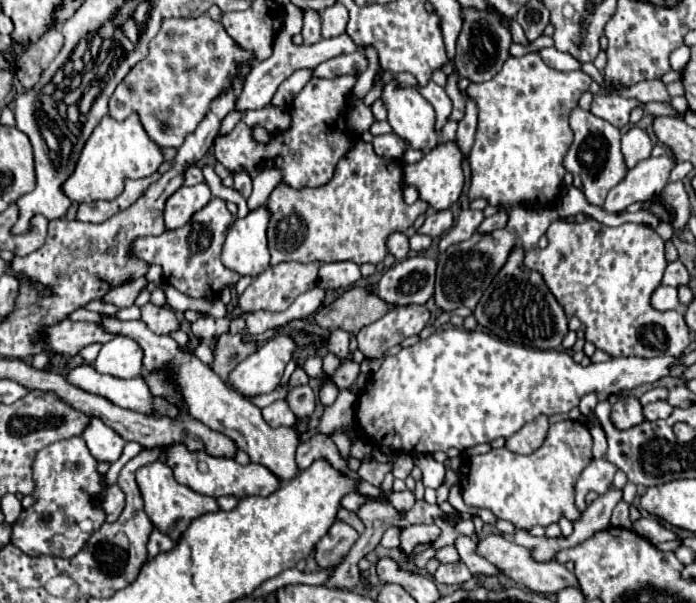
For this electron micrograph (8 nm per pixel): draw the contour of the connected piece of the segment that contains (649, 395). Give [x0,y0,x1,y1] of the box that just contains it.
[639,387,669,405]

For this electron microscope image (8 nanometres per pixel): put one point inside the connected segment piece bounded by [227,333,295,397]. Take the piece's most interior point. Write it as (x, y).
(260, 373)

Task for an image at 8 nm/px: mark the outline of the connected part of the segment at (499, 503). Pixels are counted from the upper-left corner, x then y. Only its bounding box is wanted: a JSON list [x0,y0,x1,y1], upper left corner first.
[461,421,591,529]

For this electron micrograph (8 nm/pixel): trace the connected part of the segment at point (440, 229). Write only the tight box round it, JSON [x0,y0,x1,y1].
[419,209,453,237]

